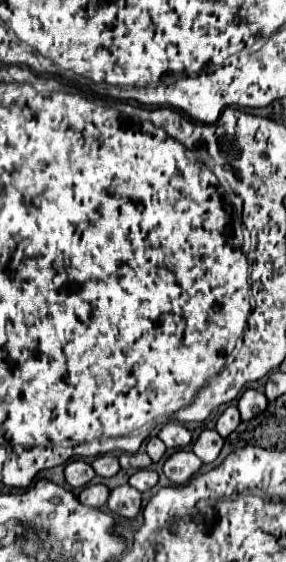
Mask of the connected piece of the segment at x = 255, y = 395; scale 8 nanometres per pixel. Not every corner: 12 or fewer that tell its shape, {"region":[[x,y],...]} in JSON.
{"region":[[247,389],[237,407],[241,421],[265,411],[267,397],[257,389]]}

